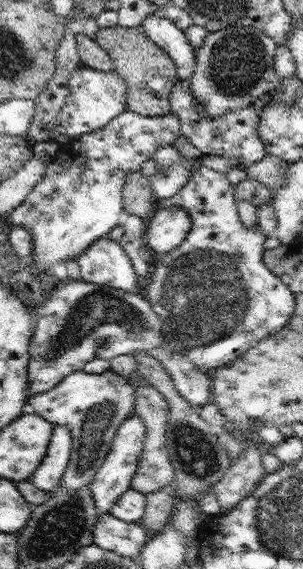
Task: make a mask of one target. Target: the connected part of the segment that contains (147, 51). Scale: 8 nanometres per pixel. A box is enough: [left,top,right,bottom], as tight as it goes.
[95,25,177,116]

